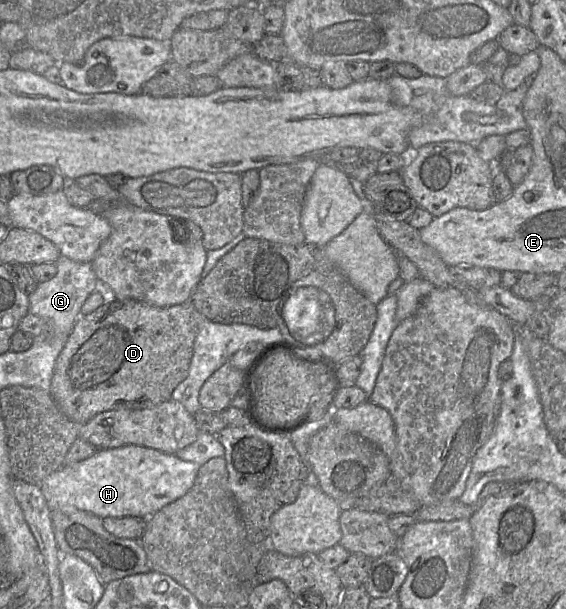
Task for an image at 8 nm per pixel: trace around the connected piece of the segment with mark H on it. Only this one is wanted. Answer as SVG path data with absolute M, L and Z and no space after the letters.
M128 445L98 449L91 457L62 466L39 484L50 510L73 506L100 518L149 518L183 497L193 486L201 465L179 459L175 454Z

